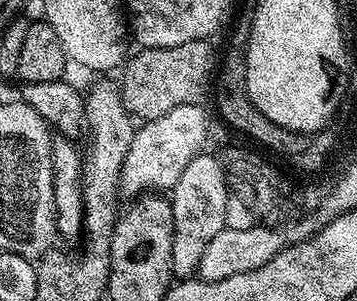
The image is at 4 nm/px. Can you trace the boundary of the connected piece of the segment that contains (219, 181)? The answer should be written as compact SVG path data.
M202 152L180 173L178 182L171 189L171 212L173 213L173 243L171 264L173 277L177 280L192 278L199 268L199 260L212 238L225 229L227 200L231 196L225 182L225 167L220 157L212 158Z

